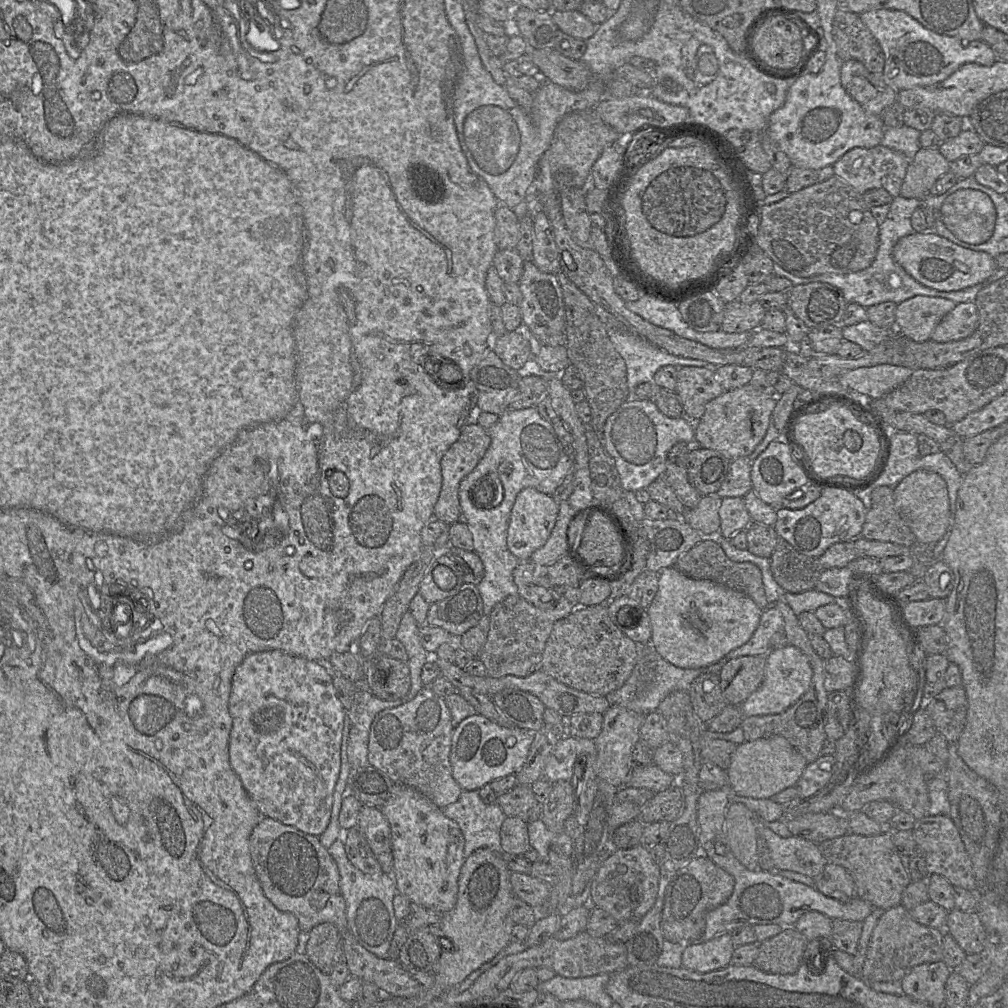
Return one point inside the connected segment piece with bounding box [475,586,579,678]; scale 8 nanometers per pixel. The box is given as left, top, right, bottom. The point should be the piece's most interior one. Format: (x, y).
(517, 635)

